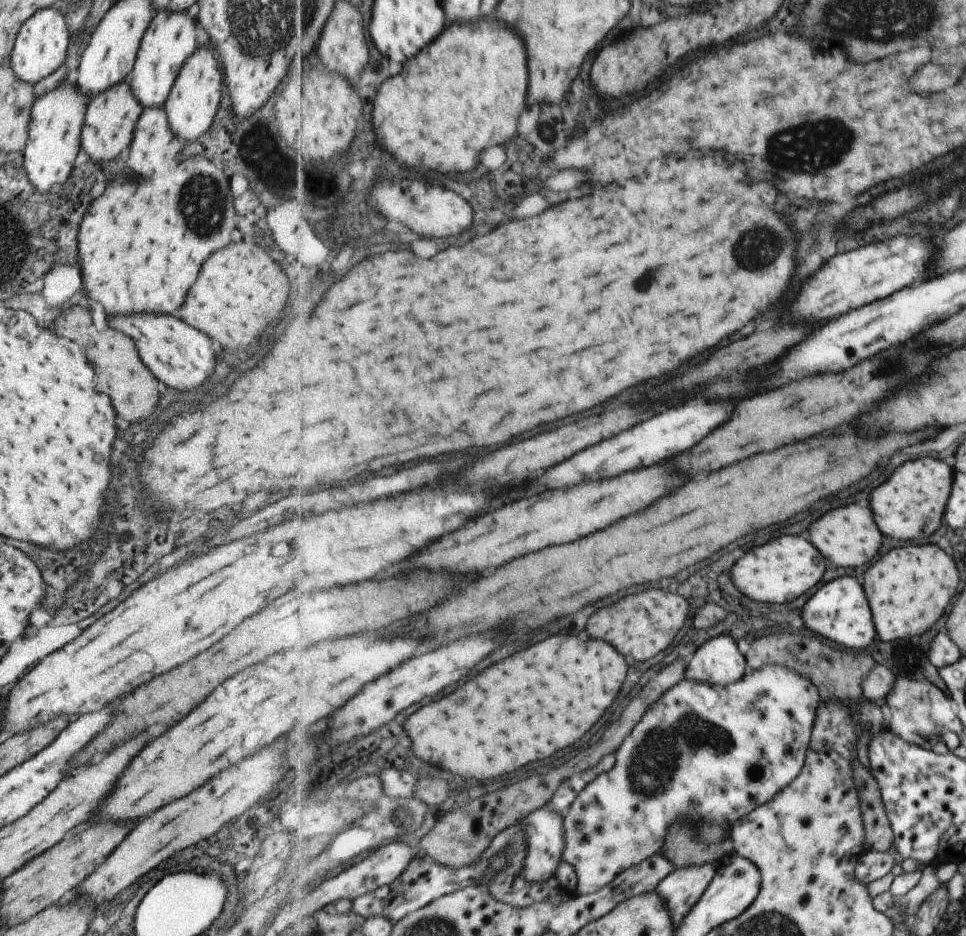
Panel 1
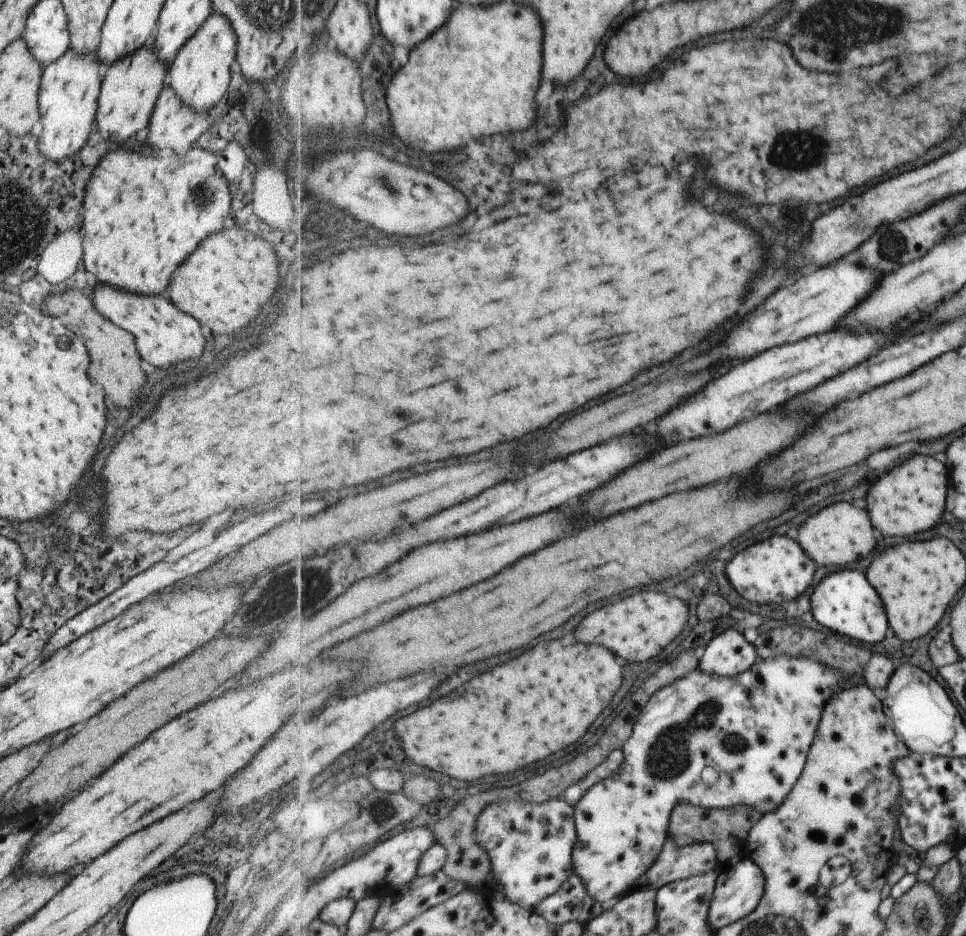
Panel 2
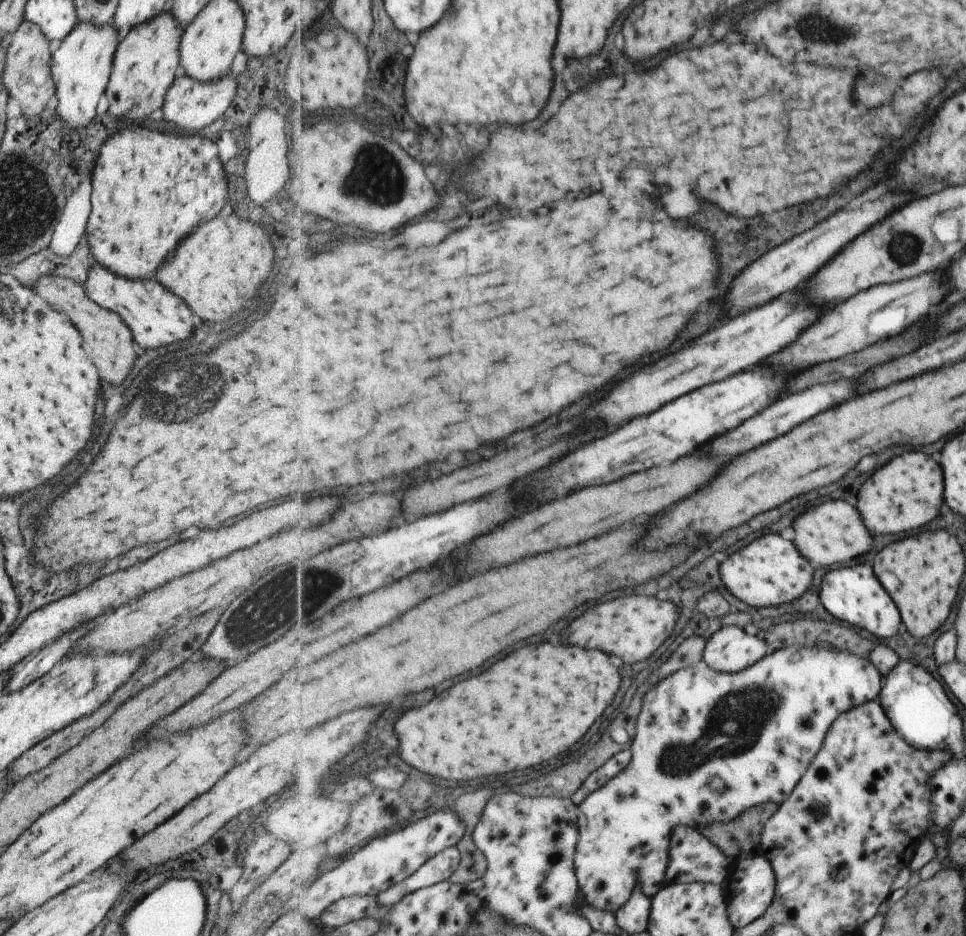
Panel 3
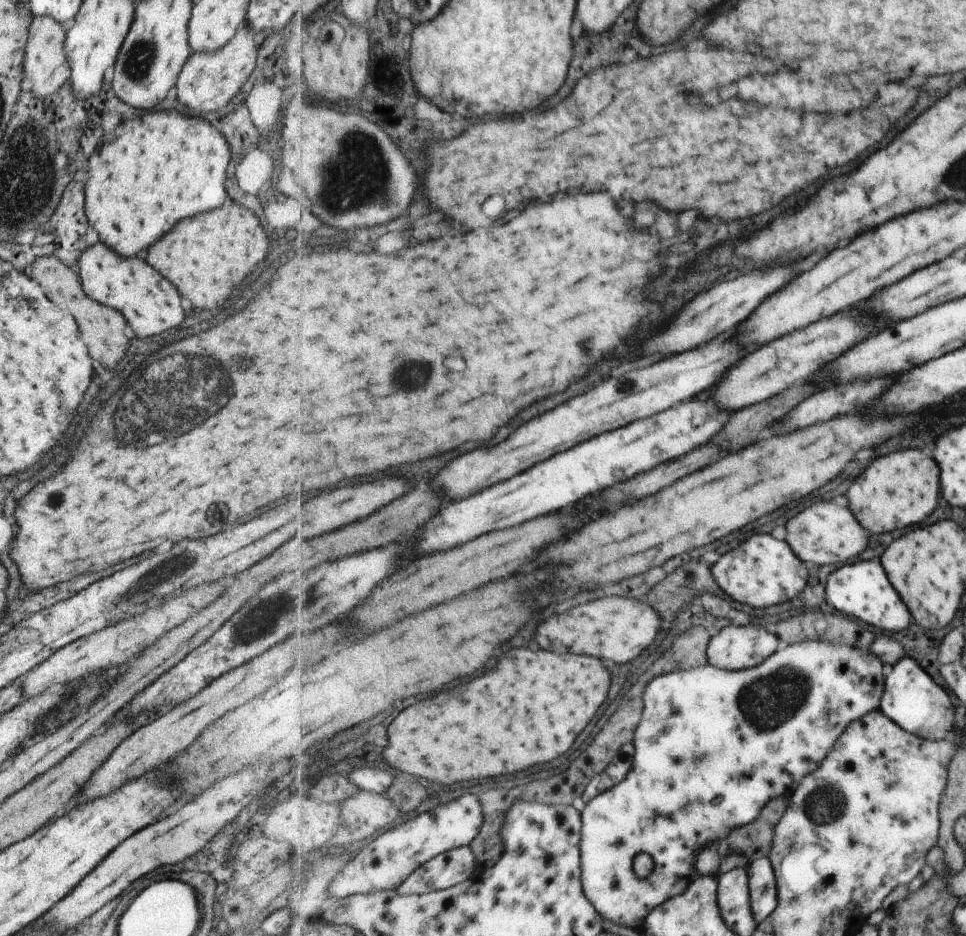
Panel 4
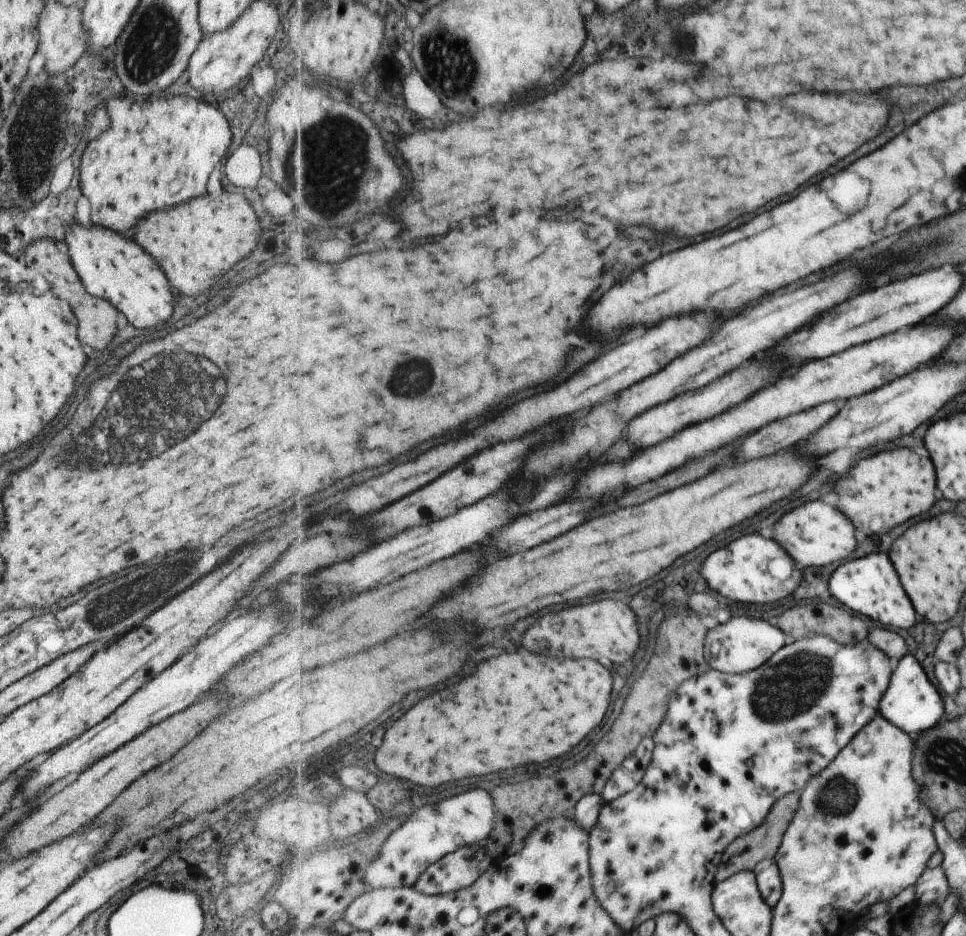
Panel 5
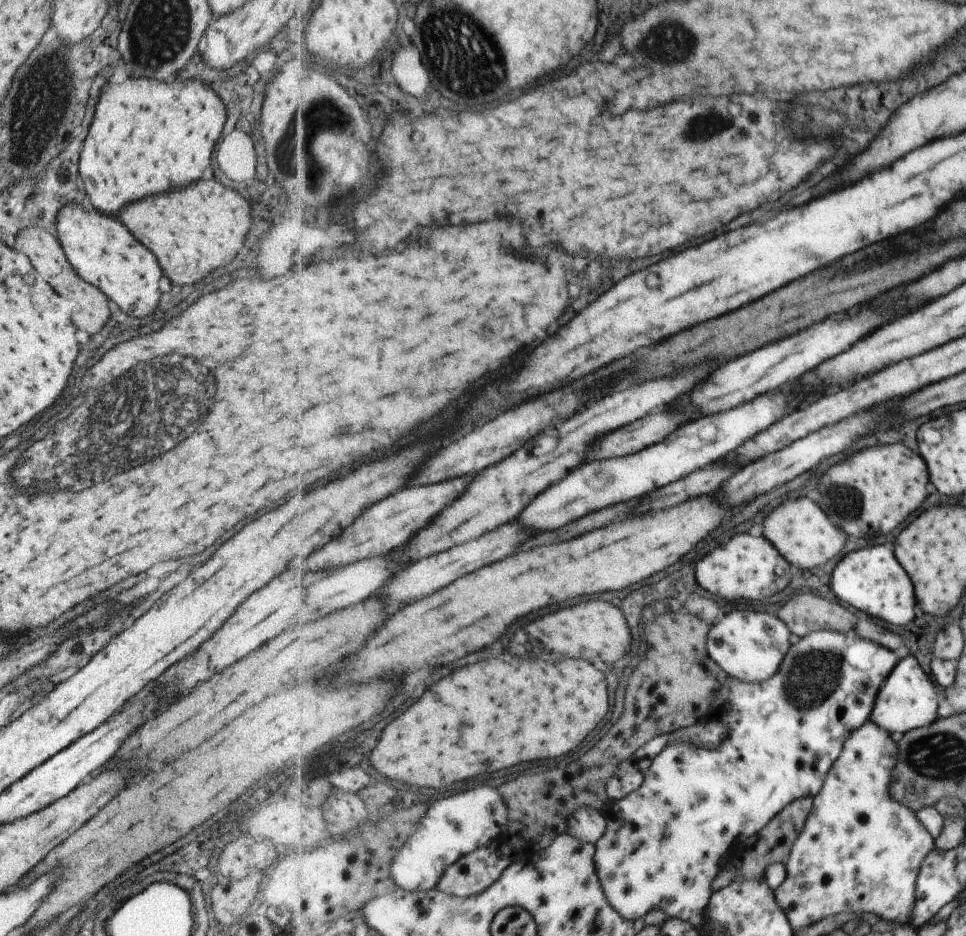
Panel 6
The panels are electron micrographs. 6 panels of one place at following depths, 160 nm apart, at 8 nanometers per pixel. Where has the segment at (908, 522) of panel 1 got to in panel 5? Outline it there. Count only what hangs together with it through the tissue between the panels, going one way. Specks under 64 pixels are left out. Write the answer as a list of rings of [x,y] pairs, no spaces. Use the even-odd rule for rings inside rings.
[[[911,448],[885,450],[861,460],[847,476],[835,484],[839,496],[837,508],[867,534],[887,534],[893,528],[925,514],[935,504],[937,472],[927,456],[919,456]]]

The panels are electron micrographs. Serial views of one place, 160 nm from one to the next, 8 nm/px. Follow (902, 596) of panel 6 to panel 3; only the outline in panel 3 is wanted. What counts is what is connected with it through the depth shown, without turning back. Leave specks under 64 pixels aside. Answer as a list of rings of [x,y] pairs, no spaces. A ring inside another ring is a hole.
[[[858,564],[829,571],[822,582],[820,595],[824,607],[835,620],[868,630],[876,637],[891,638],[899,632],[901,624],[904,624],[895,600],[883,588],[871,564]]]

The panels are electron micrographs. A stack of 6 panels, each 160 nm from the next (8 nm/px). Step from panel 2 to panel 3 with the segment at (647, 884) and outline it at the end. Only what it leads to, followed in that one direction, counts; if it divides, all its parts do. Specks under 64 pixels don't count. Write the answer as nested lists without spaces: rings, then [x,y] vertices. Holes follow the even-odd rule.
[[[679,826],[673,834],[673,842],[670,848],[670,868],[668,874],[671,882],[677,883],[715,883],[725,886],[730,879],[732,865],[728,856],[707,836],[701,834],[695,828]]]

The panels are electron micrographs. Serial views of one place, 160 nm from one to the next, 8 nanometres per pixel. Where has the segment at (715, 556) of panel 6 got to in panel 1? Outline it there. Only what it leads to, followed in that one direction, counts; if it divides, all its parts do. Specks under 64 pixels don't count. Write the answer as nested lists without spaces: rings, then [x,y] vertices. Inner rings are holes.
[[[779,536],[763,546],[755,546],[733,568],[732,579],[738,589],[762,603],[793,602],[815,588],[827,572],[829,560],[809,540],[801,536]]]

